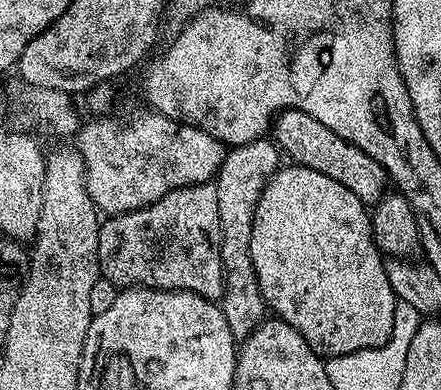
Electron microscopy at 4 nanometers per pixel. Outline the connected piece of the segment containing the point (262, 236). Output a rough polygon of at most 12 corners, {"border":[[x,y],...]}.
{"border":[[295,157],[247,201],[258,301],[315,354],[388,335],[371,214]]}

